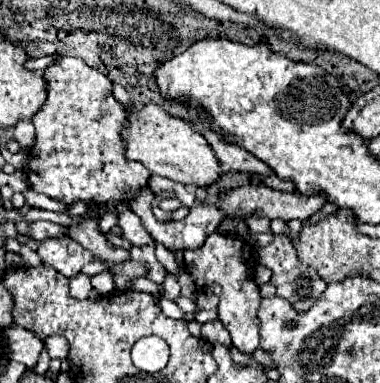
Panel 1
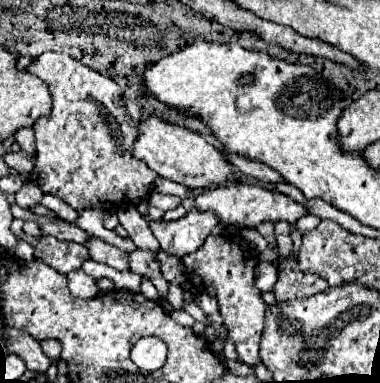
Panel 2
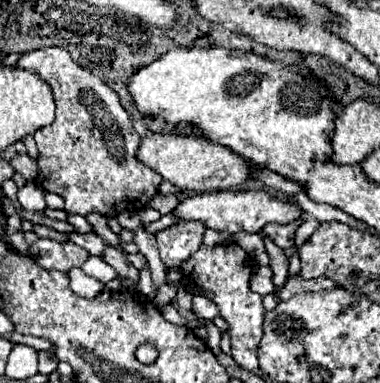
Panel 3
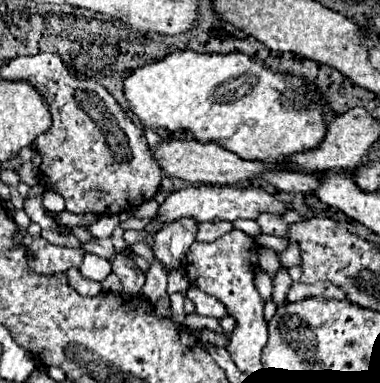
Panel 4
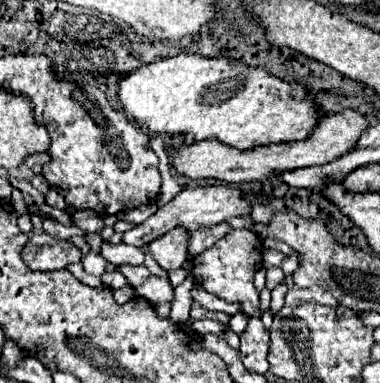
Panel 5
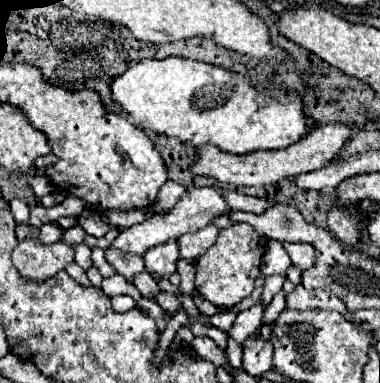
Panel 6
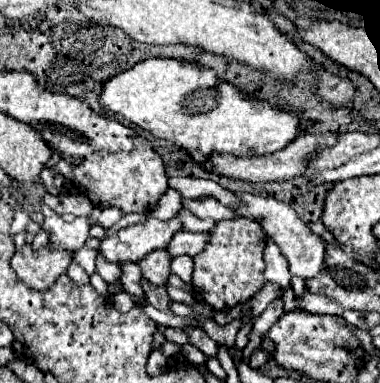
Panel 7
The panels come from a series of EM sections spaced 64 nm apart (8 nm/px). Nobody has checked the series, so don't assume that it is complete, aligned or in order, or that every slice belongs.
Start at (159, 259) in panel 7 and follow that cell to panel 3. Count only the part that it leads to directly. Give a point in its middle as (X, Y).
(175, 245)

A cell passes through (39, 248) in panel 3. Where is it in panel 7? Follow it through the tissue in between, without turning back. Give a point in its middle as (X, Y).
(39, 269)

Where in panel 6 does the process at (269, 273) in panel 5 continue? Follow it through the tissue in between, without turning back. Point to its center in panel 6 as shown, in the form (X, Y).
(273, 286)

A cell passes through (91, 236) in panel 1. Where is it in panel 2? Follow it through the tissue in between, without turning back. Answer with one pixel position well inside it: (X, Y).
(102, 253)

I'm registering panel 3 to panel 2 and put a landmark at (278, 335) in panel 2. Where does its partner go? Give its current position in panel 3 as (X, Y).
(275, 333)

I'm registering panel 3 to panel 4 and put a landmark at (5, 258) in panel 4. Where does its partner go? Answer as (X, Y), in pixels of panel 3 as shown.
(4, 254)

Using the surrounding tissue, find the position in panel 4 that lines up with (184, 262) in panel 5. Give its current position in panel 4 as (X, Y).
(182, 261)

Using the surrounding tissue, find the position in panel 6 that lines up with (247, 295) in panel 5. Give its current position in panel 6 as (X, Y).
(245, 296)

